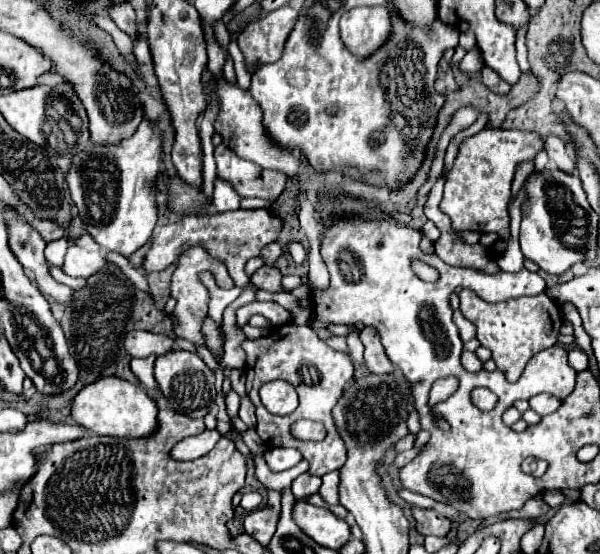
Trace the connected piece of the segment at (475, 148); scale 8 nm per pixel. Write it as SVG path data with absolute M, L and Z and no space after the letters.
M483 128L475 136L465 138L459 144L457 158L449 170L443 200L439 204L441 212L451 218L455 230L473 232L497 232L501 242L489 248L489 256L503 256L509 242L509 200L515 170L521 162L535 160L537 152L545 148L545 140L537 132L523 130L503 130L503 128Z

